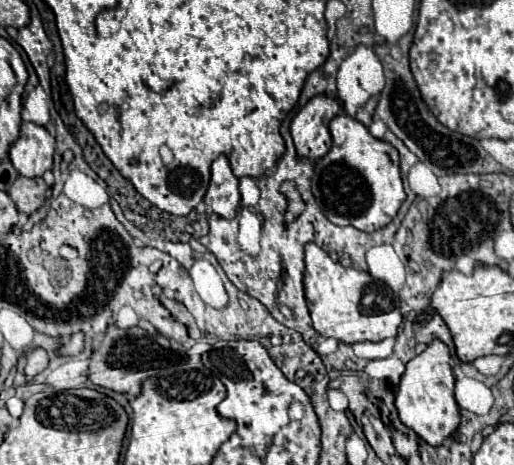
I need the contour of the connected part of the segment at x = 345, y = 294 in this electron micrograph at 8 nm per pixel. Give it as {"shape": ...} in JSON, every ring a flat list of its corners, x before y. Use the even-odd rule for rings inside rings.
{"shape":[[314,243,306,245,304,289,314,329,322,337,334,337,344,343,376,343,398,335,402,313,396,305,396,295,390,291,390,287,384,289,384,285,378,283,378,279,374,279,368,271,344,267,338,261,332,261,330,255]]}

